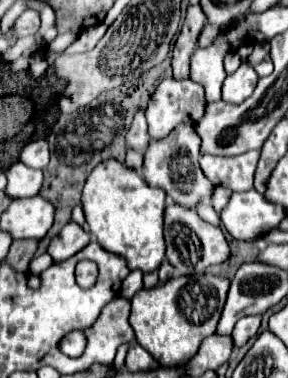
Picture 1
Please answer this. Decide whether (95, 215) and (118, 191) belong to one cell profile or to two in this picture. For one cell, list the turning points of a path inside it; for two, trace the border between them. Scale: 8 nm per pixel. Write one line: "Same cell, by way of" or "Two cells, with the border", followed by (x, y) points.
Same cell, by way of (107, 202)

